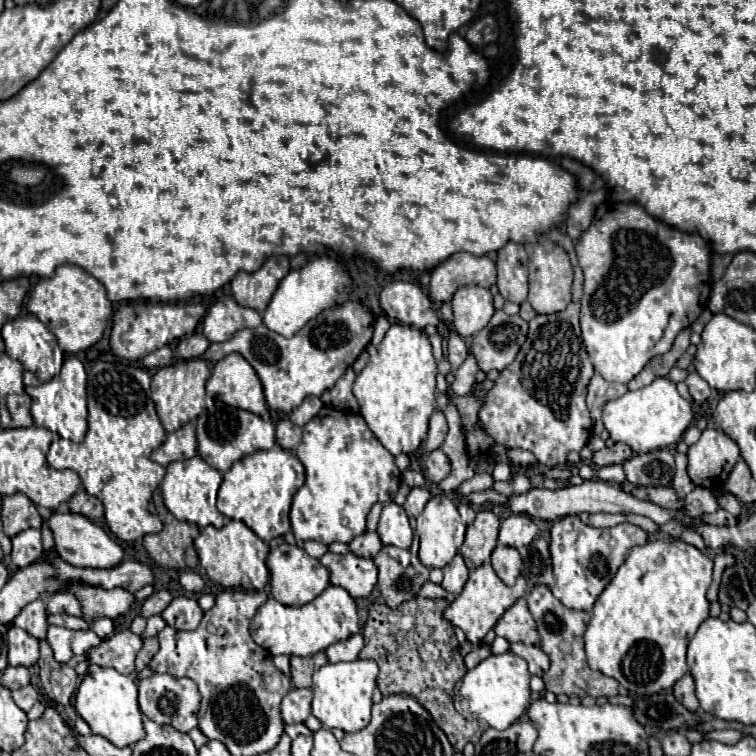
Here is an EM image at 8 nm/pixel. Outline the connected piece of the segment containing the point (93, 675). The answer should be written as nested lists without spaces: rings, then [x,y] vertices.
[[[92,667],[80,681],[74,707],[90,725],[94,735],[108,739],[116,747],[130,747],[144,737],[142,713],[138,707],[138,685],[132,675],[122,675],[112,667]]]

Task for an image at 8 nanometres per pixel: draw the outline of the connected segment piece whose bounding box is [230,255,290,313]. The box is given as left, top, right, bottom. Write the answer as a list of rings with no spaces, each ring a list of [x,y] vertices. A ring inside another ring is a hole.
[[[286,255],[268,257],[258,271],[236,273],[230,281],[232,295],[242,307],[252,307],[262,313],[268,307],[268,299],[272,299],[272,291],[276,291],[276,283],[280,283],[288,271],[290,263]]]

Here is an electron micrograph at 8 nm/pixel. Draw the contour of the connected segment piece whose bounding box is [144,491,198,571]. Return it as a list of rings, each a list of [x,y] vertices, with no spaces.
[[[160,491],[154,493],[154,505],[156,505],[158,517],[164,523],[164,529],[156,535],[146,535],[144,549],[162,567],[168,567],[168,569],[188,567],[188,571],[196,569],[198,553],[194,549],[194,533],[198,533],[198,529],[190,523],[178,521],[162,503]]]

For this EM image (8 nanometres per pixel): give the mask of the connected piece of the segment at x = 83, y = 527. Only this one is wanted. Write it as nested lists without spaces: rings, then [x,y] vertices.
[[[52,513],[52,517],[48,519],[48,527],[54,533],[56,553],[74,567],[116,567],[116,563],[122,563],[124,559],[122,545],[116,539],[112,539],[100,525],[92,523],[82,515]]]

